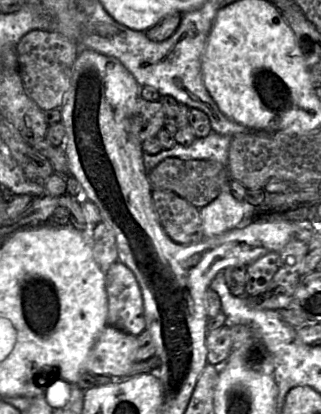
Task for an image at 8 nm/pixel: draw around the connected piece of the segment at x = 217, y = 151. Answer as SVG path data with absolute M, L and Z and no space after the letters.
M211 131L204 138L196 138L188 147L176 144L171 149L163 149L155 155L149 155L144 152L144 169L148 173L167 158L213 160L227 165L228 149L232 138L232 136L221 135Z

